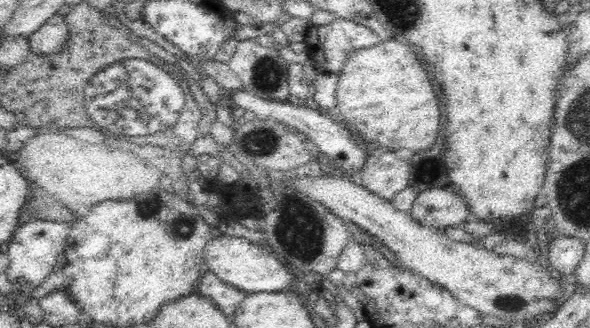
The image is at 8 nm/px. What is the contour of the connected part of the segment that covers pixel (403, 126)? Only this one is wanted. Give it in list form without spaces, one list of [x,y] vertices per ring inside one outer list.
[[[384,40],[384,43],[378,43],[374,47],[348,53],[339,73],[336,97],[339,114],[348,123],[356,125],[358,132],[366,139],[380,143],[386,149],[396,151],[404,147],[418,153],[422,149],[428,149],[440,133],[440,107],[438,107],[438,99],[434,97],[434,87],[430,83],[430,77],[424,71],[418,57],[414,55],[414,51],[408,45],[398,43],[397,40]]]

